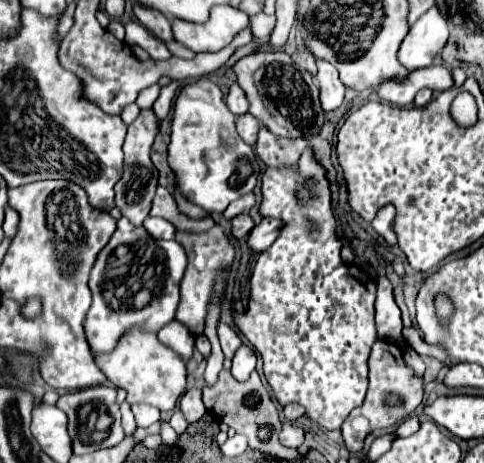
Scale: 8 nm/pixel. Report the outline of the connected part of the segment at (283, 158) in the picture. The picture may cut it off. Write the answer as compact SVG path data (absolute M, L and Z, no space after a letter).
M260 131L258 143L256 143L256 153L268 167L296 169L298 159L306 147L308 147L308 139L296 139L296 141L276 139L270 131Z

